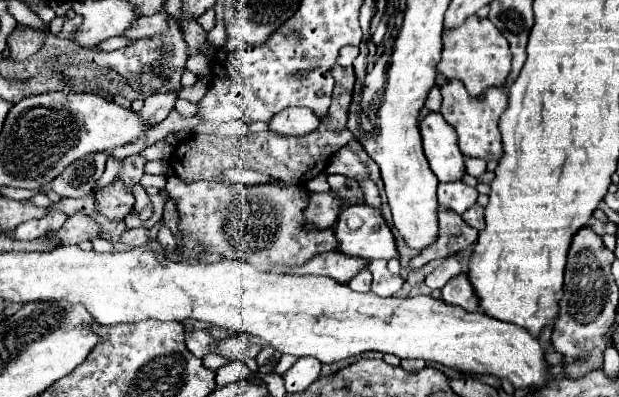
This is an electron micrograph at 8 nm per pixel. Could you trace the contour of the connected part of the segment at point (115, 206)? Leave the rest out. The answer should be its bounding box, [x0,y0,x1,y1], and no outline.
[94,179,134,221]

